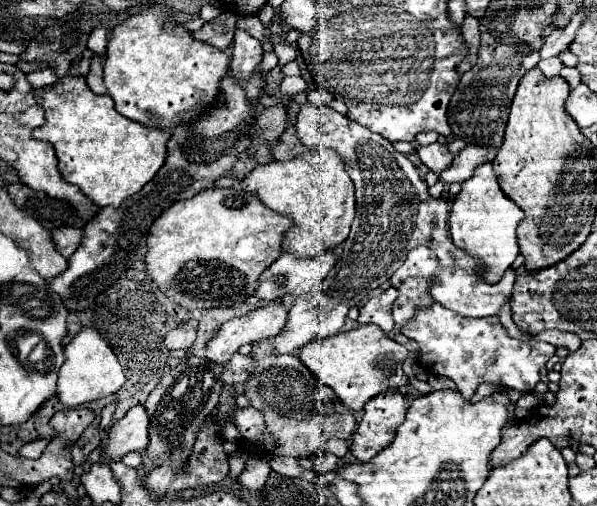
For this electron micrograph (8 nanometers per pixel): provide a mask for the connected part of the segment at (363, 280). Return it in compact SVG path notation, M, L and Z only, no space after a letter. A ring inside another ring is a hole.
M311 103L301 105L295 127L303 145L333 149L341 155L341 161L345 163L345 169L355 185L357 215L335 267L315 291L295 299L289 309L287 325L277 337L271 339L279 355L293 353L313 339L339 333L345 325L347 311L361 303L369 291L381 287L383 277L389 279L399 269L399 251L409 251L417 245L427 245L439 259L437 275L433 275L435 281L429 287L429 295L435 303L463 317L491 317L499 313L503 303L511 297L515 271L507 269L497 283L485 283L481 275L477 275L477 271L481 271L481 267L477 267L477 259L465 255L465 251L455 247L449 239L449 203L441 197L429 195L419 171L403 153L395 151L385 137L371 133L367 127L351 121L349 117Z

